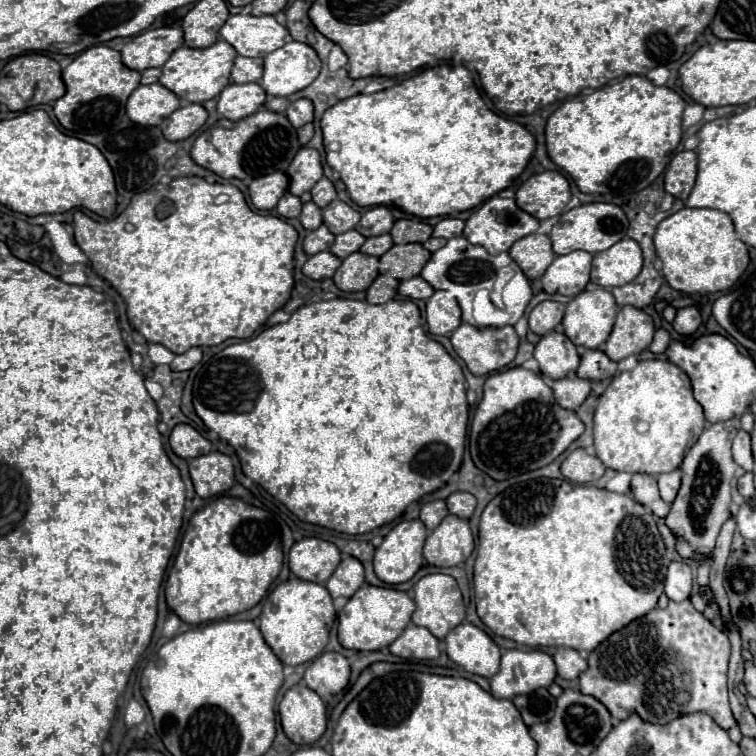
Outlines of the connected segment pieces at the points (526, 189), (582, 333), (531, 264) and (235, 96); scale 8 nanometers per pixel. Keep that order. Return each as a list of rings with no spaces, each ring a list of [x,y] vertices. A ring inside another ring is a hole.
[[[545,170],[531,176],[517,190],[517,206],[537,220],[559,216],[571,198],[569,182],[555,170]]]
[[[597,288],[577,294],[565,308],[565,336],[583,348],[599,348],[615,324],[617,304],[611,292]]]
[[[529,234],[517,240],[509,248],[509,256],[519,264],[519,268],[529,280],[541,278],[549,264],[555,260],[551,240],[545,234]]]
[[[229,84],[217,100],[219,116],[227,120],[241,120],[251,116],[265,104],[265,90],[259,84]]]

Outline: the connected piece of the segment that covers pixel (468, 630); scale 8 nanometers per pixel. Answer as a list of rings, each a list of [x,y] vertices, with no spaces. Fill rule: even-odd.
[[[465,622],[445,638],[447,656],[471,674],[491,678],[499,668],[499,646],[481,628]]]

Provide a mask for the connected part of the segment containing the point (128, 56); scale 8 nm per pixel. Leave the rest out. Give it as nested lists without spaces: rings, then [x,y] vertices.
[[[165,26],[137,34],[123,46],[121,56],[127,68],[143,72],[147,68],[161,68],[169,60],[169,56],[181,46],[183,30]]]

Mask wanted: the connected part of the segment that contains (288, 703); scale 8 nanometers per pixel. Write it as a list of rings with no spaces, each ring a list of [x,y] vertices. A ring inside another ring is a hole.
[[[303,682],[289,688],[279,702],[279,718],[285,736],[299,744],[315,744],[327,726],[327,710],[323,700]]]

